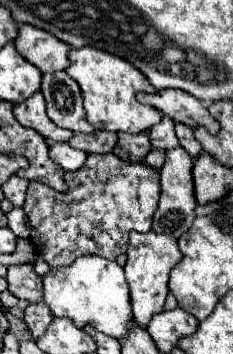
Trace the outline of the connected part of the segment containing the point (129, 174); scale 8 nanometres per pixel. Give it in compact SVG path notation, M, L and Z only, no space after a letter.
M89 154L81 170L65 172L65 194L55 194L41 182L31 182L25 214L31 224L31 244L51 266L71 266L75 258L93 254L107 260L127 252L129 232L149 232L159 202L159 172L139 164L127 164L115 154Z

